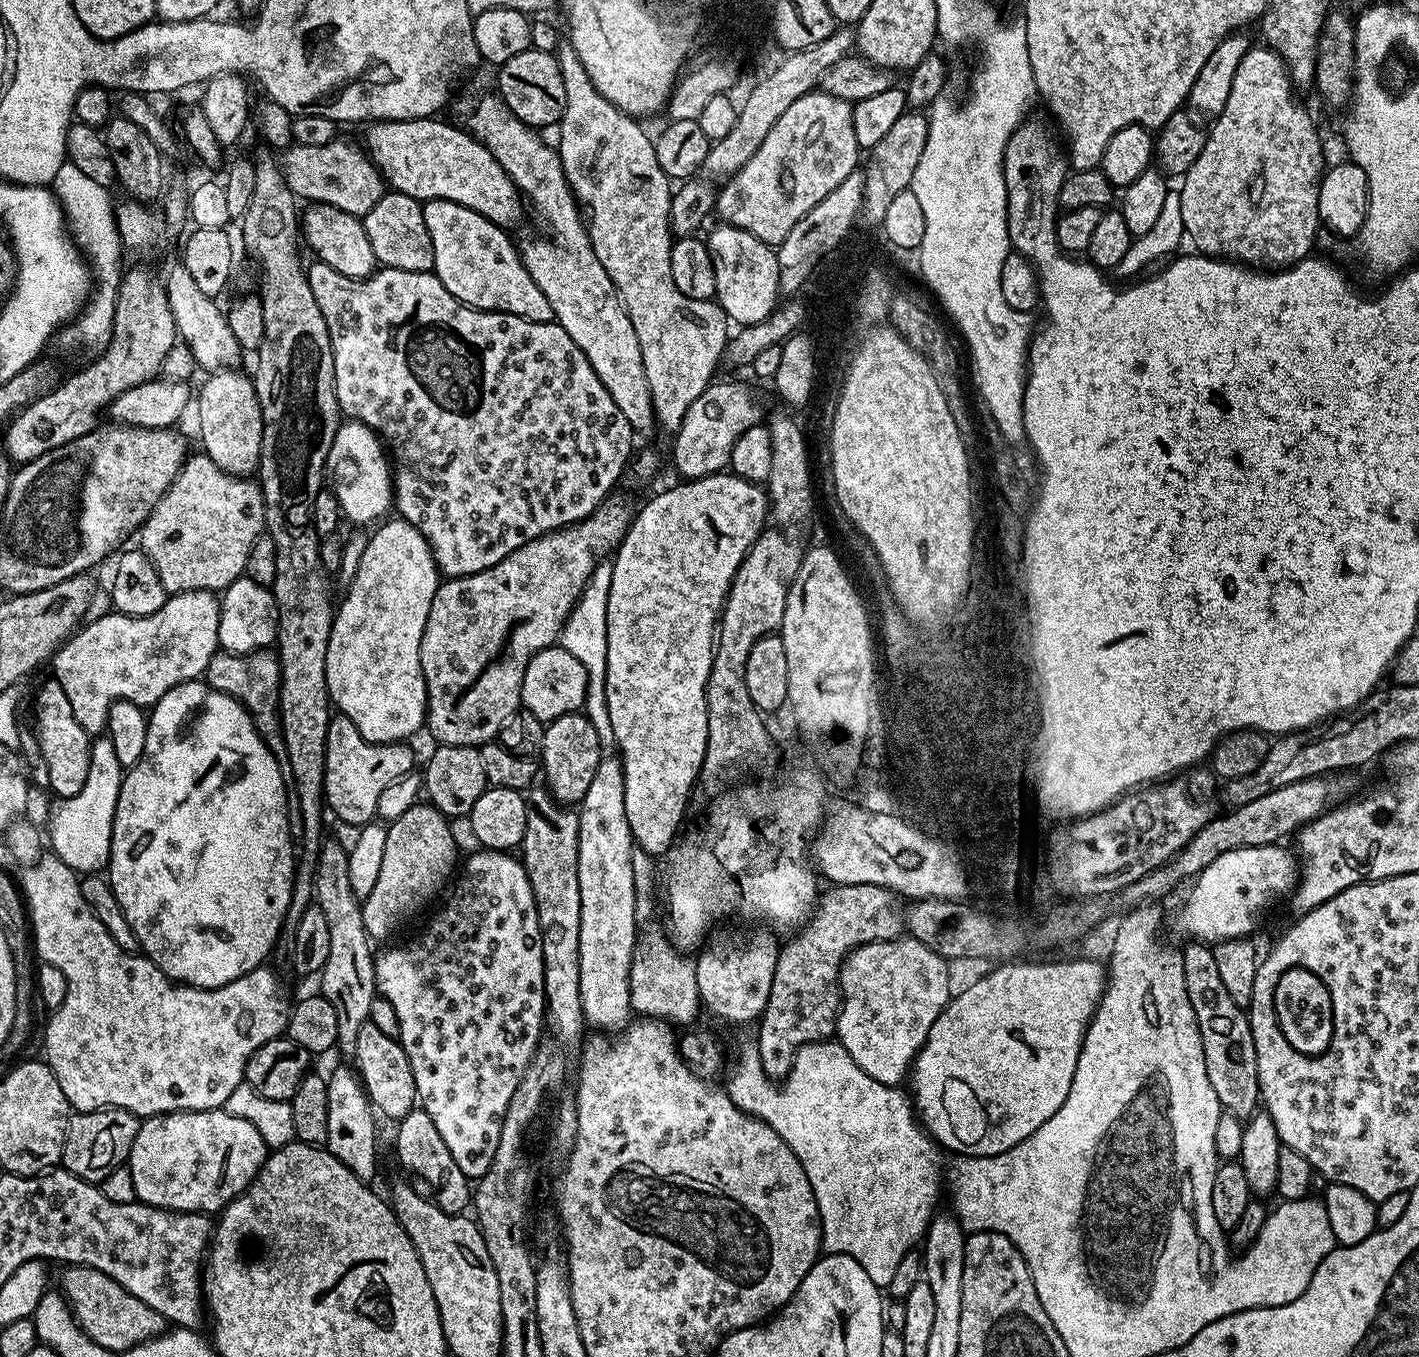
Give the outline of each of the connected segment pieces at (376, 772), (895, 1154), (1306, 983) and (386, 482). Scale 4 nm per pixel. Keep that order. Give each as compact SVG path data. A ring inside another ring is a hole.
M337 715L328 725L324 755L324 799L336 820L363 826L376 816L378 798L390 782L413 771L414 761L407 743L371 744L358 734L354 722Z
M832 1038L803 1044L781 1084L768 1079L762 1070L758 1046L748 1042L741 1046L726 1083L734 1106L770 1125L782 1142L794 1150L798 1162L802 1162L802 1170L806 1170L806 1178L810 1178L818 1202L823 1251L854 1258L854 1262L870 1274L870 1282L881 1290L887 1289L890 1278L894 1278L898 1262L921 1243L937 1211L936 1195L940 1192L940 1164L935 1154L928 1152L930 1137L914 1119L909 1093L900 1090L870 1078L870 1074L866 1074L866 1070L862 1070L862 1066Z
M1302 967L1284 971L1275 987L1274 1004L1279 1028L1290 1046L1307 1056L1326 1050L1333 1038L1333 1003L1325 983L1316 974Z
M341 423L330 446L326 472L330 477L330 490L338 498L343 519L347 523L349 520L349 525L369 526L368 524L372 523L375 525L393 511L394 472L386 459L385 445L365 424Z

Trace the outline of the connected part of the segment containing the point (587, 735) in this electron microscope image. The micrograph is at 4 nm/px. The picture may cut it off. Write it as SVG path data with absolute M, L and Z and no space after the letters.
M584 713L560 715L552 720L545 727L540 755L542 772L546 774L545 783L552 796L566 806L578 804L590 788L591 779L594 778L603 754L598 734Z

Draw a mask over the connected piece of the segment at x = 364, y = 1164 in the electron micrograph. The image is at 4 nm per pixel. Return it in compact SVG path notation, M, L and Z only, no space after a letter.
M355 1067L336 1068L327 1073L328 1093L326 1098L330 1102L330 1122L326 1130L326 1145L330 1154L342 1162L357 1178L365 1182L372 1182L376 1176L376 1120L377 1113L365 1092L363 1084Z

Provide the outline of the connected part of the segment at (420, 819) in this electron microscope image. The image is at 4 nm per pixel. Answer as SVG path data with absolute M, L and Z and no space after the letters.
M418 802L402 814L402 818L388 824L386 850L388 856L382 858L382 871L374 890L362 902L362 922L373 941L384 940L407 916L412 916L444 883L449 883L448 875L456 864L456 836L452 833L449 817L443 816L431 802Z

